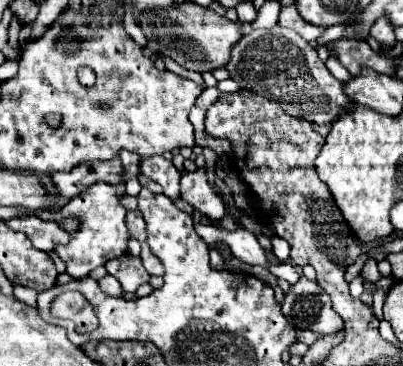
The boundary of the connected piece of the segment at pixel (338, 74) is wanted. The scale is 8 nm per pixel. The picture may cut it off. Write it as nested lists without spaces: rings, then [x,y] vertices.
[[[330,57],[330,59],[326,61],[326,67],[328,67],[328,71],[330,71],[336,79],[340,79],[340,81],[348,81],[348,79],[352,77],[352,75],[350,75],[350,73],[340,65],[340,63],[334,61],[334,57]]]

